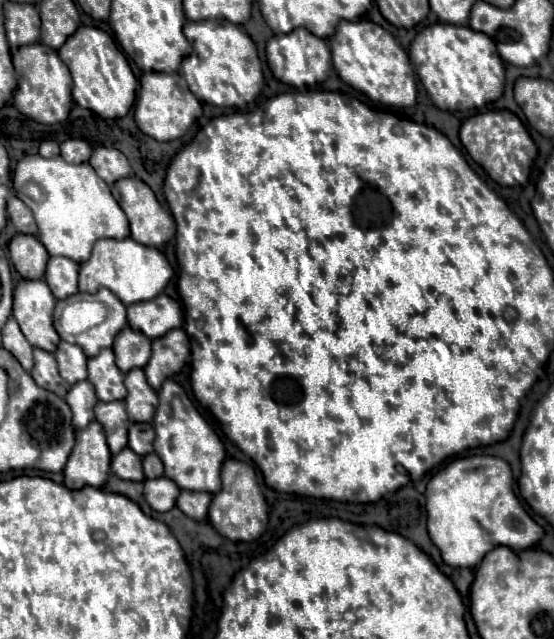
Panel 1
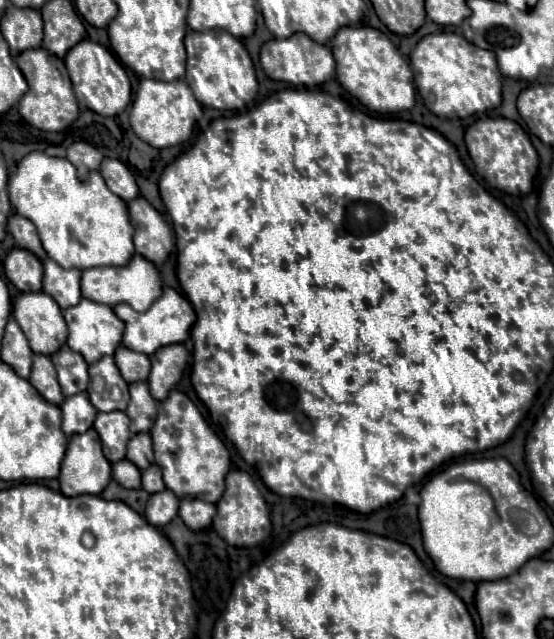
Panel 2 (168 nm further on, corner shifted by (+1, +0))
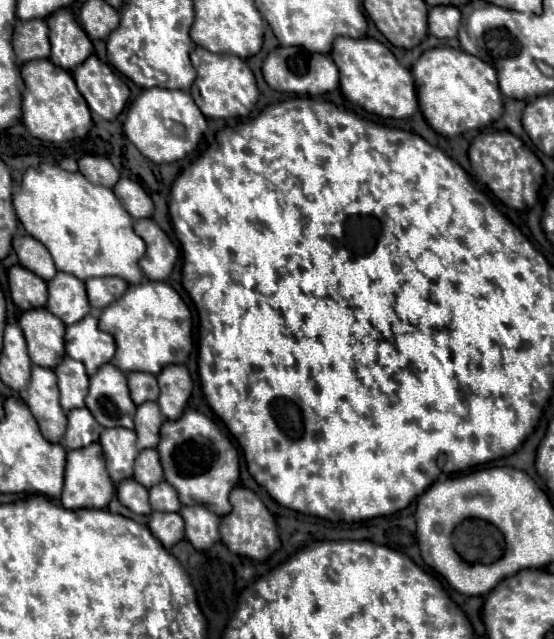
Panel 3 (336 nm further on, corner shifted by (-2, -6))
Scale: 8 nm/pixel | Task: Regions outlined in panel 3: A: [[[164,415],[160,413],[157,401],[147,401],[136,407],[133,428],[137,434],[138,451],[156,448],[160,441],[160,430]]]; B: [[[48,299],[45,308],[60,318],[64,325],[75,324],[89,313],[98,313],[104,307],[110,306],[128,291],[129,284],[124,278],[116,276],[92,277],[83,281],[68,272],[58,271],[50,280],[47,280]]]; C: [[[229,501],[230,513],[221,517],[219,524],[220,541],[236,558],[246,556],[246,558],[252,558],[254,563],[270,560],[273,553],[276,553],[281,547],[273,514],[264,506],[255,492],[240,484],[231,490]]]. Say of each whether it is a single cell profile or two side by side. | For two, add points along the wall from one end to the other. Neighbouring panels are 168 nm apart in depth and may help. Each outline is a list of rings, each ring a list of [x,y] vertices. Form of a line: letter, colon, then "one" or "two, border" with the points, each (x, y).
A: one
B: two, border (85, 281), (86, 296), (89, 306), (94, 312)
C: one

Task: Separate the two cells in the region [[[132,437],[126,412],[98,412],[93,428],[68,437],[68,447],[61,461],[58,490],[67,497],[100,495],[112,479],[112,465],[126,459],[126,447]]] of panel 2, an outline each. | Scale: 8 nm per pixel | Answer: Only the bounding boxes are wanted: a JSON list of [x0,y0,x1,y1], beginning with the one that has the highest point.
[[93,412,132,465],[56,428,112,497]]

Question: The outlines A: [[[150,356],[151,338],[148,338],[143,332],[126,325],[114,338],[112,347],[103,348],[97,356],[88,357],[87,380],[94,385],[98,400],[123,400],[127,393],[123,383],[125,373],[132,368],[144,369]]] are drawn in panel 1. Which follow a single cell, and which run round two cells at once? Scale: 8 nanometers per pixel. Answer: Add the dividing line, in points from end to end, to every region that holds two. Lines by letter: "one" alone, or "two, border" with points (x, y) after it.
A: two, border (112, 347), (114, 363), (124, 373)

